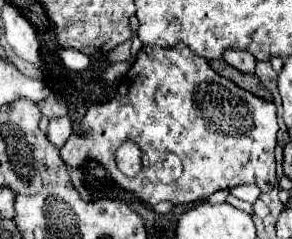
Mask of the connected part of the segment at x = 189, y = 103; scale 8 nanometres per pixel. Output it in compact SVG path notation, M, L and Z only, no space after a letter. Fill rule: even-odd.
M184 44L174 48L142 46L136 54L136 62L126 72L124 82L118 86L116 94L108 102L90 104L82 124L88 128L88 136L70 136L68 142L60 148L62 160L74 168L82 166L88 158L104 164L104 168L124 190L134 192L138 198L152 206L164 200L172 204L190 204L206 200L216 190L234 188L240 184L256 184L262 192L268 192L276 186L276 106L216 74L206 58L194 56L194 52L190 52L190 48ZM126 140L132 140L142 152L142 170L134 178L124 176L116 168L116 150Z

